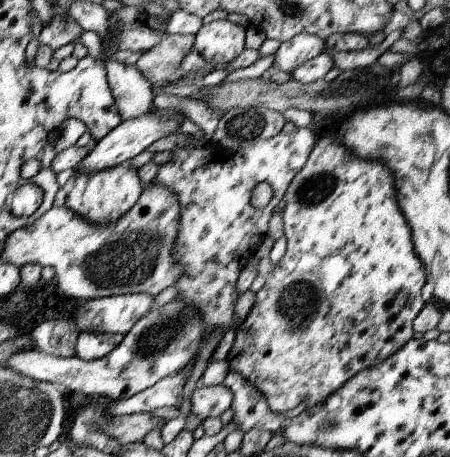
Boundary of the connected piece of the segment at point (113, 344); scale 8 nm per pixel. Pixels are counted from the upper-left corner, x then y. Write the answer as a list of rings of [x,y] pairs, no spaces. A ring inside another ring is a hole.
[[[79,332],[74,356],[84,360],[104,358],[106,354],[120,346],[121,340],[124,340],[124,335],[120,333]]]

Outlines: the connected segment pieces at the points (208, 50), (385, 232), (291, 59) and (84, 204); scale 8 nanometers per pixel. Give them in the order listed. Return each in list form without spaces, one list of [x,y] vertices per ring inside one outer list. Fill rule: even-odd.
[[[216,19],[203,24],[194,35],[193,48],[206,63],[228,64],[245,49],[245,31],[244,27],[228,19]]]
[[[334,137],[328,146],[317,146],[316,144],[304,168],[290,182],[281,203],[284,234],[287,242],[286,252],[272,272],[266,276],[264,286],[256,292],[254,305],[247,318],[242,324],[236,326],[234,342],[226,358],[229,370],[240,374],[252,386],[256,386],[265,396],[265,400],[273,412],[283,413],[294,410],[304,400],[307,400],[308,407],[318,402],[324,402],[330,394],[340,390],[340,386],[344,386],[344,382],[348,382],[360,370],[366,370],[366,368],[376,366],[378,362],[384,362],[384,358],[392,356],[400,346],[404,346],[408,340],[413,338],[413,321],[425,305],[420,294],[422,294],[422,286],[426,284],[427,278],[424,265],[420,262],[420,258],[414,254],[410,226],[404,220],[402,210],[400,210],[398,202],[394,202],[394,198],[396,198],[396,188],[394,188],[392,170],[377,160],[356,158],[352,154],[352,150],[348,150],[338,137]]]
[[[302,32],[282,43],[274,53],[273,66],[286,74],[292,74],[294,68],[324,53],[326,49],[326,42],[320,36]]]
[[[126,162],[114,168],[100,170],[100,172],[92,172],[92,174],[82,172],[82,174],[73,176],[68,186],[65,207],[92,224],[108,226],[108,224],[114,224],[120,216],[124,216],[128,209],[138,202],[142,191],[142,182],[138,177],[137,168],[128,166]]]

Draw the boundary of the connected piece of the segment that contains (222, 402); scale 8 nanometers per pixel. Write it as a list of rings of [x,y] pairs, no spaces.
[[[199,384],[190,396],[193,406],[191,412],[201,416],[202,422],[207,418],[220,417],[231,408],[233,401],[232,391],[224,384],[205,386]]]

